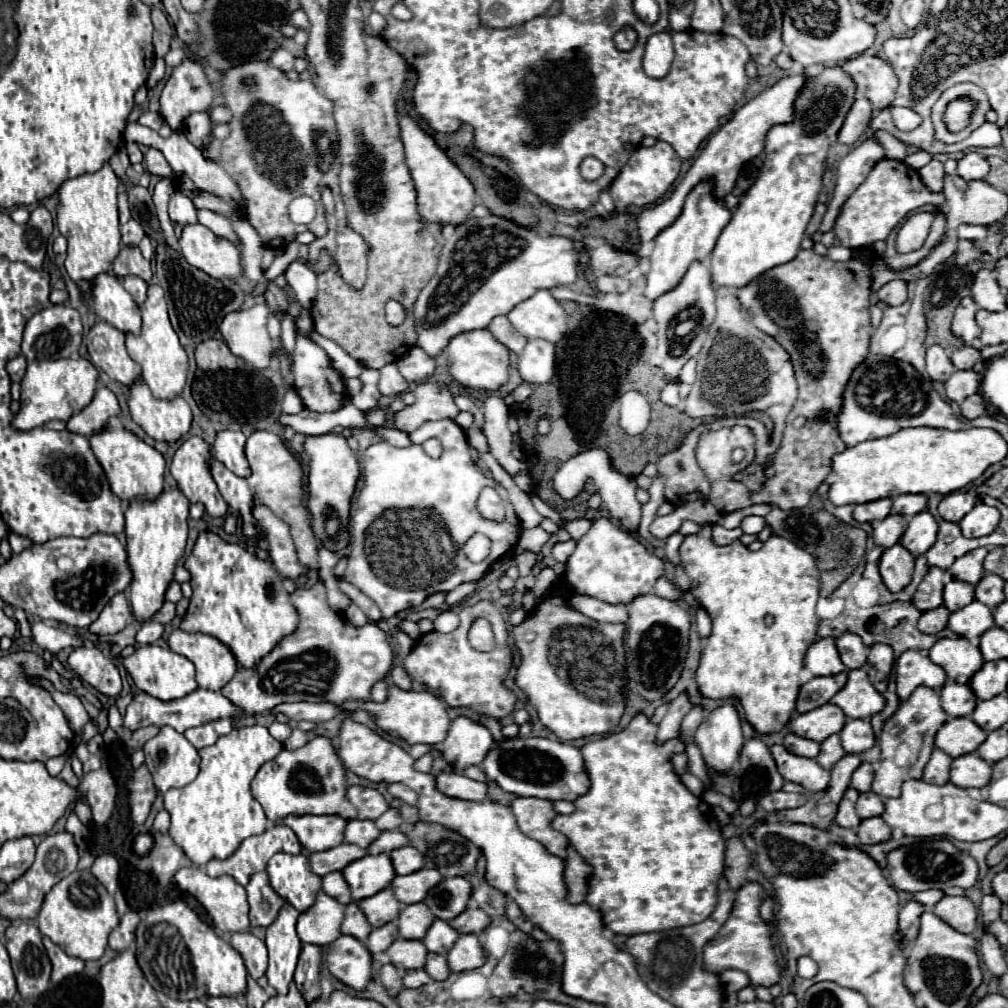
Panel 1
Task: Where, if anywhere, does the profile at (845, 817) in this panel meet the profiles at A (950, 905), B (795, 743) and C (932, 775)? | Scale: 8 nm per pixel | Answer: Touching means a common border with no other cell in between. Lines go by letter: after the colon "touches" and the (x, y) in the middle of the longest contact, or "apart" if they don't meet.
A: apart
B: apart
C: apart

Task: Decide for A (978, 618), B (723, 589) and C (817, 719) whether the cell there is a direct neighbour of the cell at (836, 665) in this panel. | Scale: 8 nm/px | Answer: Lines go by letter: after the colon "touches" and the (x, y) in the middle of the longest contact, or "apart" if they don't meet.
A: apart
B: touches (806, 651)
C: apart

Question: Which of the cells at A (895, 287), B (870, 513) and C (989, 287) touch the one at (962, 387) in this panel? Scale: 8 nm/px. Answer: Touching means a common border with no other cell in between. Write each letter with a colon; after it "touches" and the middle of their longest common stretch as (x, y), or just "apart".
A: apart
B: apart
C: apart

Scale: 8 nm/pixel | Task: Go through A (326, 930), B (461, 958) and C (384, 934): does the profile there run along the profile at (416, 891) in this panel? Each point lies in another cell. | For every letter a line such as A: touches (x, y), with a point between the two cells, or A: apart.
A: apart
B: apart
C: apart

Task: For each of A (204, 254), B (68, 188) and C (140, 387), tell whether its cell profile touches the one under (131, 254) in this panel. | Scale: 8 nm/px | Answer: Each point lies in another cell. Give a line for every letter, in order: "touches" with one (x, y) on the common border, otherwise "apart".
A: apart
B: touches (115, 257)
C: apart

